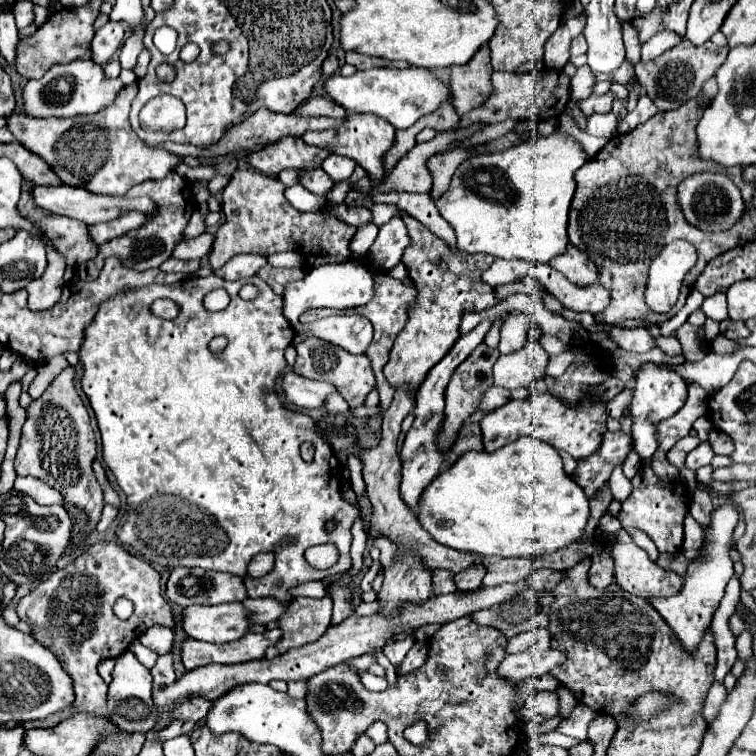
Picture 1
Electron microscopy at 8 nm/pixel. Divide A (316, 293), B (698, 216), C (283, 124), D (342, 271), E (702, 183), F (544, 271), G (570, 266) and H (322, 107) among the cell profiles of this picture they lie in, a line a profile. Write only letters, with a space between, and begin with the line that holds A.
A D
B E
C
F
G
H

